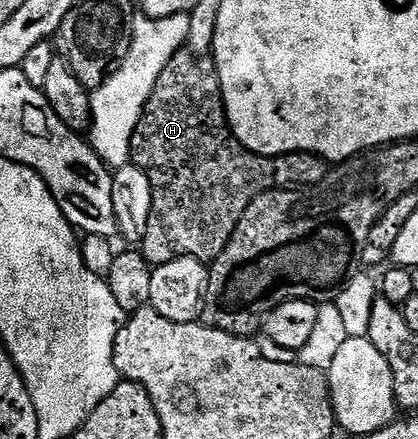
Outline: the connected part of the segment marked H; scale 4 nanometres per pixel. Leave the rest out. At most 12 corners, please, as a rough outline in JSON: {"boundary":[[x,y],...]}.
{"boundary":[[177,52],[132,134],[142,257],[214,261],[260,194],[317,185],[311,152],[234,136],[213,59]]}

